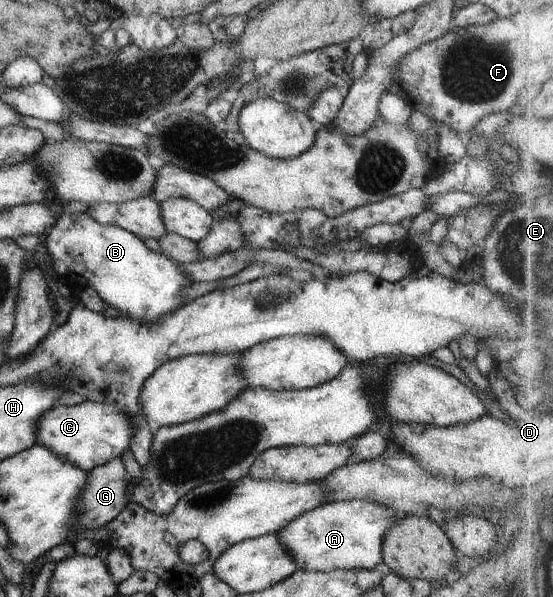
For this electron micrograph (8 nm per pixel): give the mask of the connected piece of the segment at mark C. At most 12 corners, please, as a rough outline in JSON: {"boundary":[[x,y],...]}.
{"boundary":[[117,403],[56,405],[37,443],[92,471],[135,429]]}

